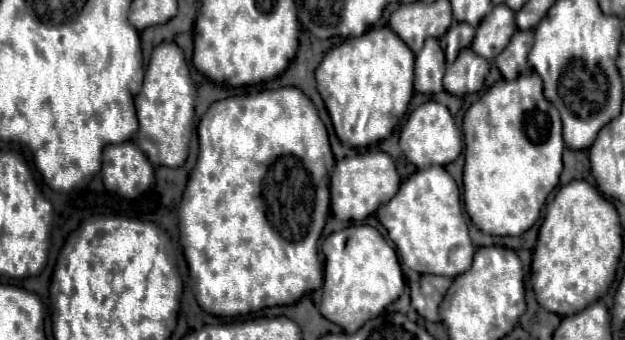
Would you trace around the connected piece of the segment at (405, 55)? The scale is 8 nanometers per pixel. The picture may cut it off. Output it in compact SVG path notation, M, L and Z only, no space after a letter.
M372 27L360 37L351 37L330 49L318 65L318 91L332 117L338 139L350 147L366 147L386 139L406 115L412 99L415 56L390 27Z

